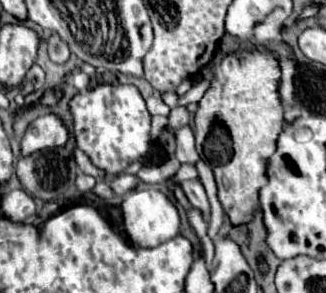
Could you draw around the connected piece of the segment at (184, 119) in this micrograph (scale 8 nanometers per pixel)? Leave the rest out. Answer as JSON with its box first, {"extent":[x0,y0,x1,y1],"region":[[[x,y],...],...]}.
{"extent":[168,105,190,131],"region":[[[178,105],[178,107],[174,107],[172,111],[170,111],[170,121],[168,121],[168,129],[170,131],[174,131],[174,129],[178,129],[178,127],[182,127],[182,125],[188,125],[190,123],[190,111],[186,109],[186,107],[182,107],[182,105]]]}

